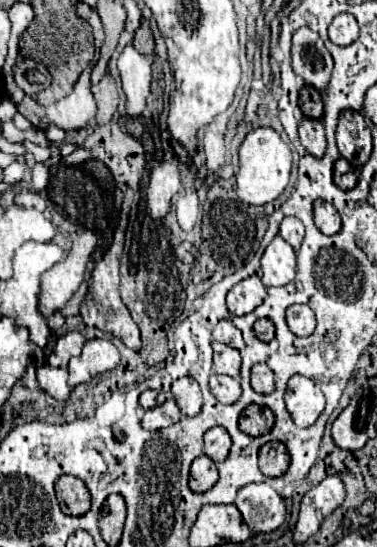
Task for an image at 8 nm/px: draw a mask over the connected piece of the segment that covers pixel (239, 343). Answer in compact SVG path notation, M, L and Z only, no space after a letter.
M222 319L216 329L214 329L214 341L220 341L220 343L226 343L230 347L236 347L236 349L242 349L244 347L244 339L242 339L242 333L232 325L232 321L228 319Z

